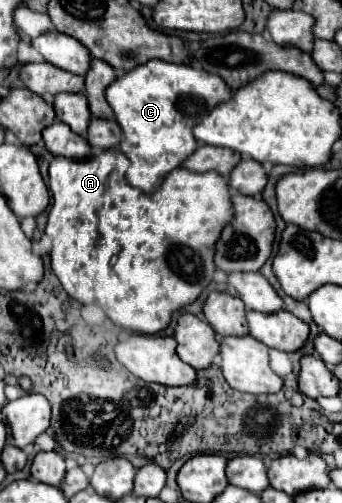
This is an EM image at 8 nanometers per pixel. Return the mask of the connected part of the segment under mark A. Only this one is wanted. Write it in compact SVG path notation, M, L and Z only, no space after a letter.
M107 149L85 161L55 157L49 167L53 203L45 233L53 239L51 267L73 299L83 305L99 305L117 327L153 335L171 323L175 311L191 305L203 293L209 285L209 273L213 283L215 245L235 211L229 183L219 173L193 173L181 167L165 177L159 191L147 195L125 179L129 163L131 161L119 149Z

